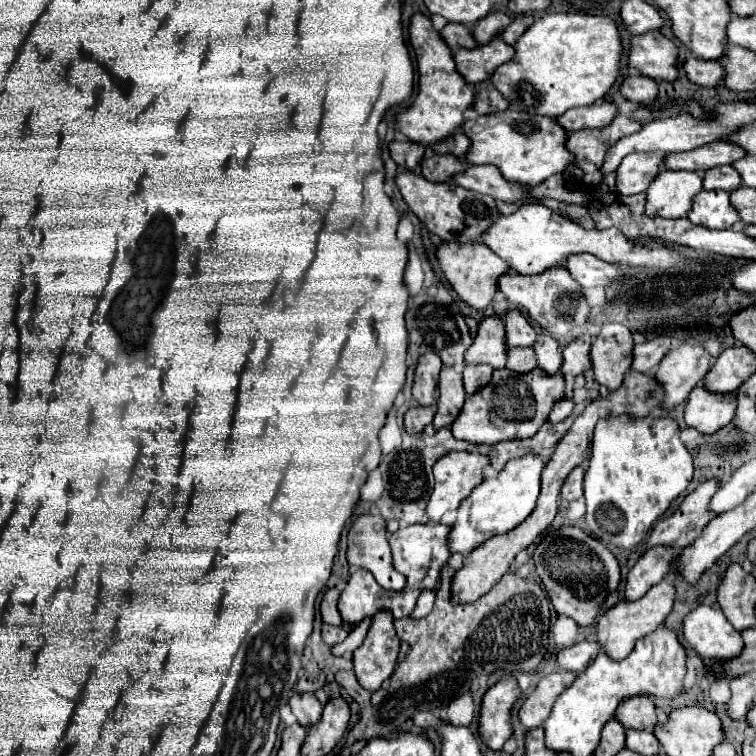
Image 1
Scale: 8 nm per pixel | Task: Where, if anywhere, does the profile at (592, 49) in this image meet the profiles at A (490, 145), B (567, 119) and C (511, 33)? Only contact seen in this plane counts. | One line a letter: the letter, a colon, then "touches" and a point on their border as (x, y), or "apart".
A: touches (531, 114)
B: touches (579, 106)
C: touches (524, 31)

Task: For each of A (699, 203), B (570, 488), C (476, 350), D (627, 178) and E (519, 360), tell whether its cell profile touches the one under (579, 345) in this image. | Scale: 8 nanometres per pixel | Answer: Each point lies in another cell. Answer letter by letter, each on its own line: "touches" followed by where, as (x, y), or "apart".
A: apart
B: apart
C: apart
D: apart
E: apart

